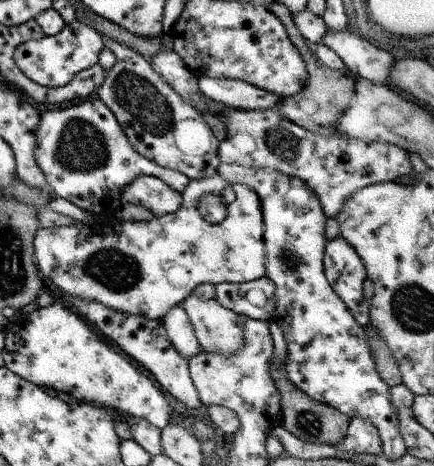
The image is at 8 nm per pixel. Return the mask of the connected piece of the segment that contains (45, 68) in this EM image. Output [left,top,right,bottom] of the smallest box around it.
[16,20,105,88]

